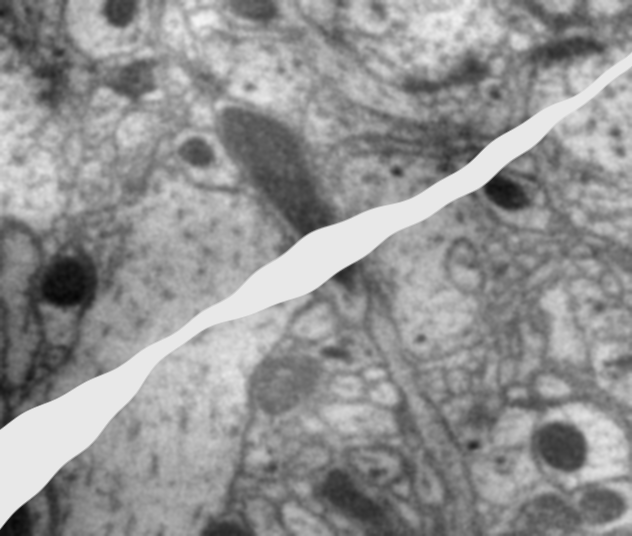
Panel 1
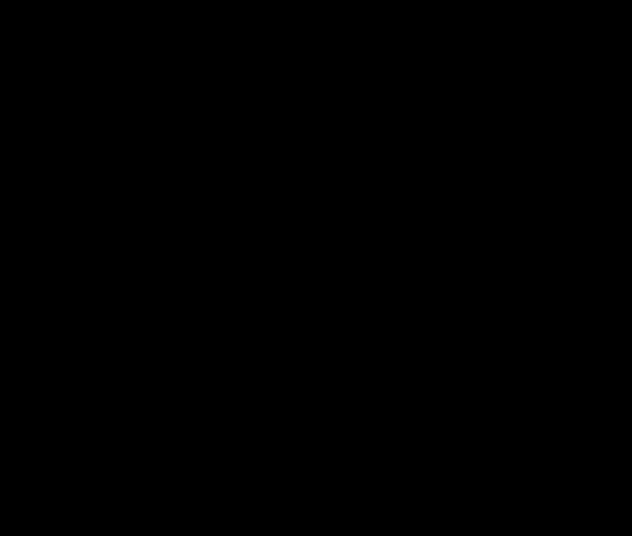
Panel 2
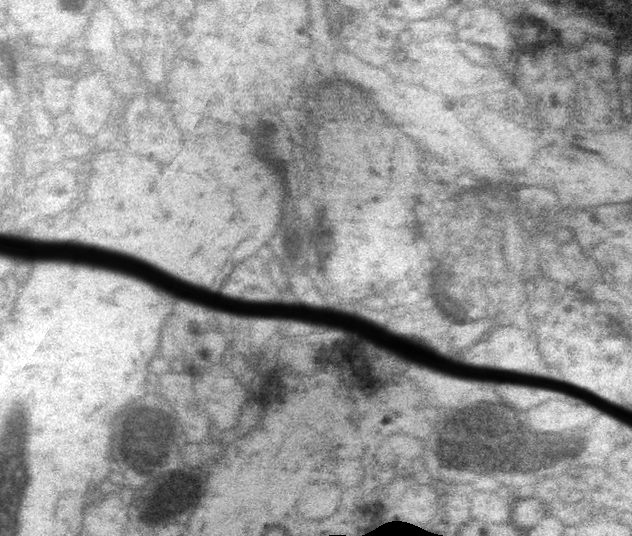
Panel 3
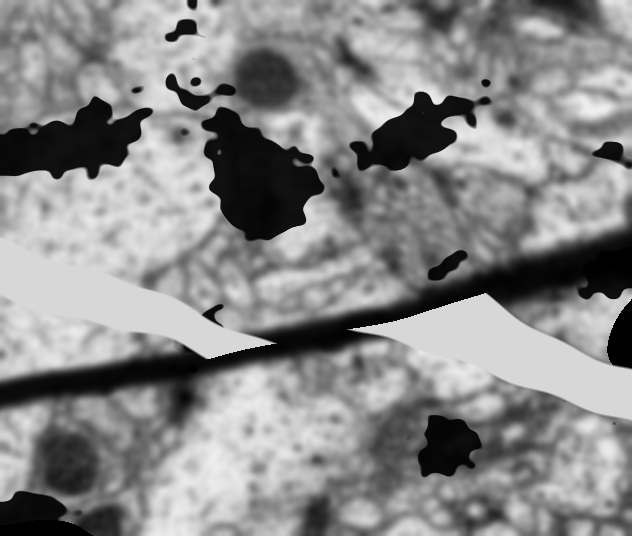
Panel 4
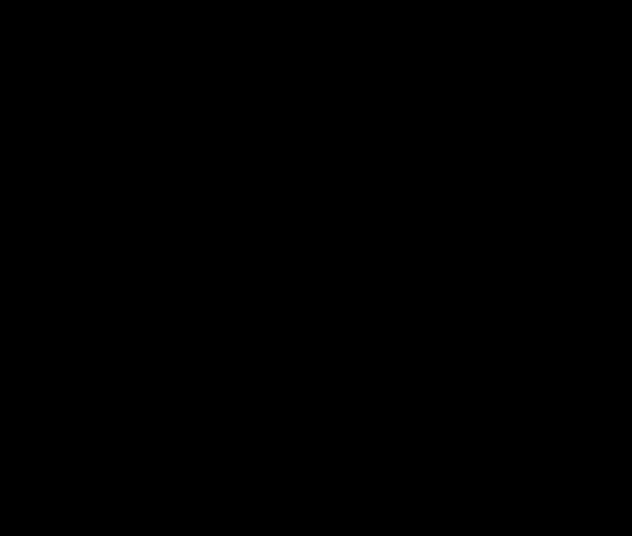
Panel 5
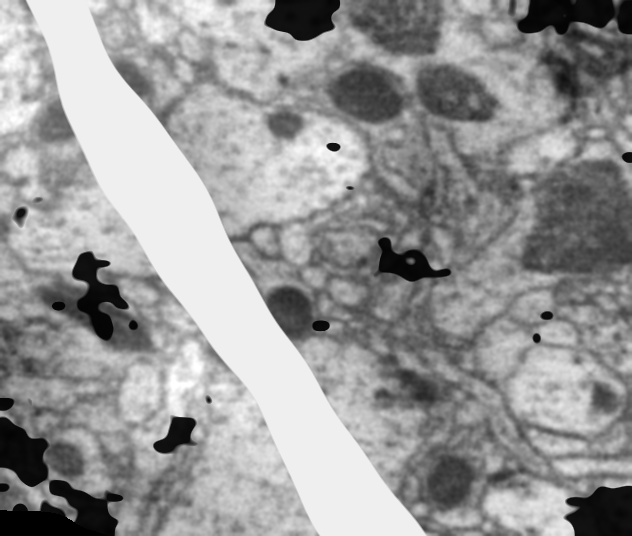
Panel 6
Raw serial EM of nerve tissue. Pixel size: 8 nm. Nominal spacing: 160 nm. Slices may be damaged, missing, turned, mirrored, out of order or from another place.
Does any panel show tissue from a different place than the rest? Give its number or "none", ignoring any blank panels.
none

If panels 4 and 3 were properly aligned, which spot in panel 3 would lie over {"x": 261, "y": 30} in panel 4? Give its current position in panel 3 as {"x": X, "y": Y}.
{"x": 343, "y": 54}

